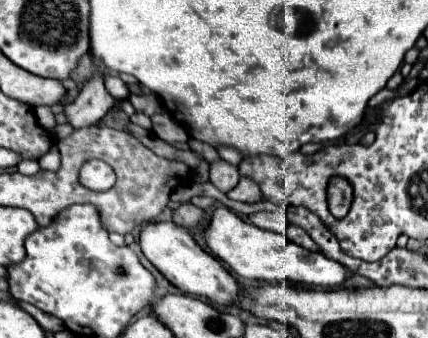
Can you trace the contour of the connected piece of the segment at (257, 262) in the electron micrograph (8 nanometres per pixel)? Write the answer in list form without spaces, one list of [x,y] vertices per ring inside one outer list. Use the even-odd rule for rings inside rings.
[[[221,206],[213,212],[209,226],[203,232],[205,244],[211,254],[223,260],[233,272],[249,280],[261,282],[291,282],[303,286],[319,286],[319,288],[335,288],[341,286],[347,278],[347,270],[319,252],[305,250],[291,242],[285,234],[267,232],[253,224],[243,222],[233,210]]]

